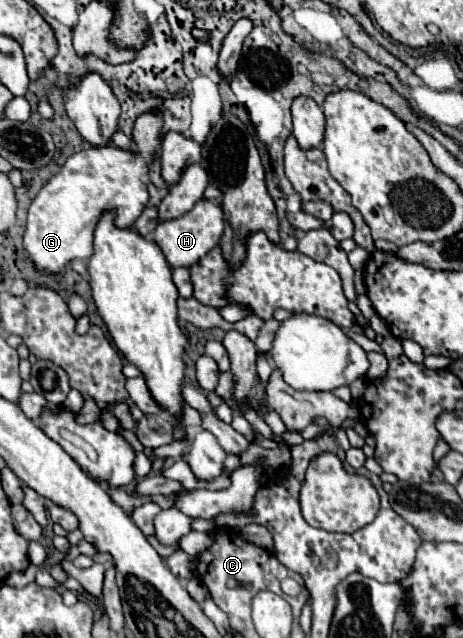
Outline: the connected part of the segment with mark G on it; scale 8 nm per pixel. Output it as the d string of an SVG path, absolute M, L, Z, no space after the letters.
M147 112L137 118L133 140L135 140L135 152L127 152L115 146L101 146L101 148L89 148L73 154L67 158L67 162L61 166L61 170L39 190L35 200L29 206L27 212L27 230L23 234L23 248L27 252L29 262L37 272L43 274L57 274L63 276L69 268L73 258L87 260L91 256L91 242L93 242L93 230L99 222L99 216L103 212L115 212L115 226L117 228L131 228L133 222L139 218L143 208L147 206L149 194L147 186L143 184L143 176L147 176L147 166L153 160L153 152L159 148L159 130L161 130L163 118L161 112Z

